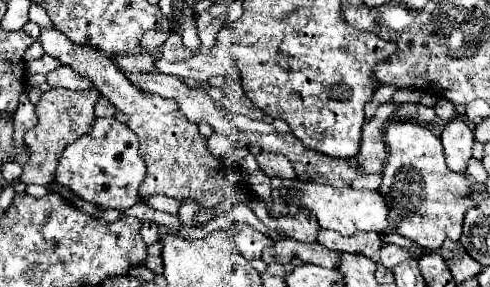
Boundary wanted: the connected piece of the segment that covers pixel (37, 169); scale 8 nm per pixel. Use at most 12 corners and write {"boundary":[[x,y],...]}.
{"boundary":[[41,93],[21,181],[49,185],[61,151],[89,133],[101,93]]}

